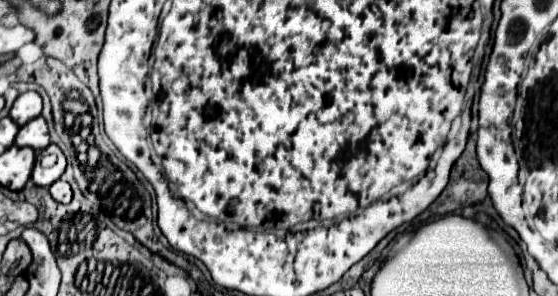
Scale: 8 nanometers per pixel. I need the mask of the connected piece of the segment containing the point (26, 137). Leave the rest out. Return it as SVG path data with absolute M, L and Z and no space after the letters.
M42 116L30 120L28 124L24 124L16 136L16 146L28 146L34 152L44 150L50 144L50 136L48 136L48 126L46 120Z

